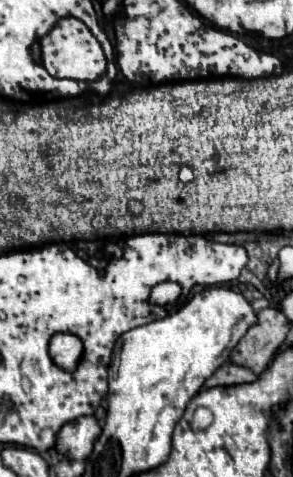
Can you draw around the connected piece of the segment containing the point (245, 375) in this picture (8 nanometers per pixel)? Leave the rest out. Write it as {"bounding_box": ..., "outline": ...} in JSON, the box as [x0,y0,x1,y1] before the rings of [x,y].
{"bounding_box":[205,362,257,388],"outline":[[[225,362],[207,382],[205,388],[215,388],[215,386],[233,386],[233,384],[247,384],[253,382],[257,376],[245,368],[245,366],[237,366],[231,362]]]}

